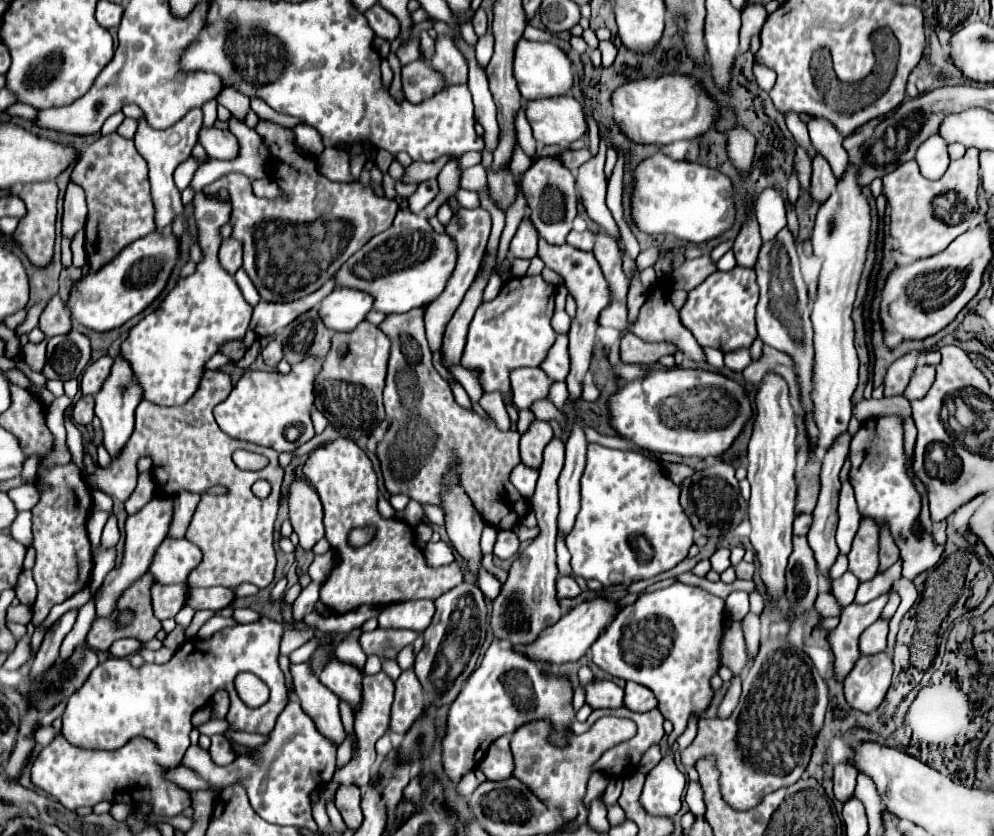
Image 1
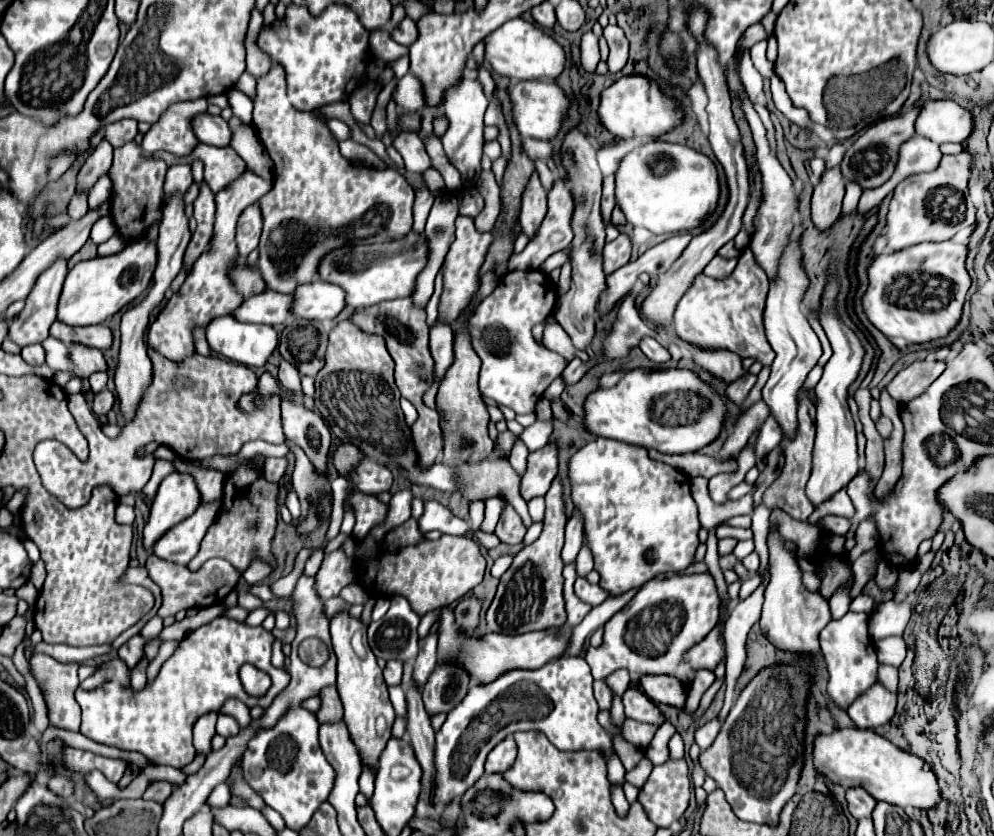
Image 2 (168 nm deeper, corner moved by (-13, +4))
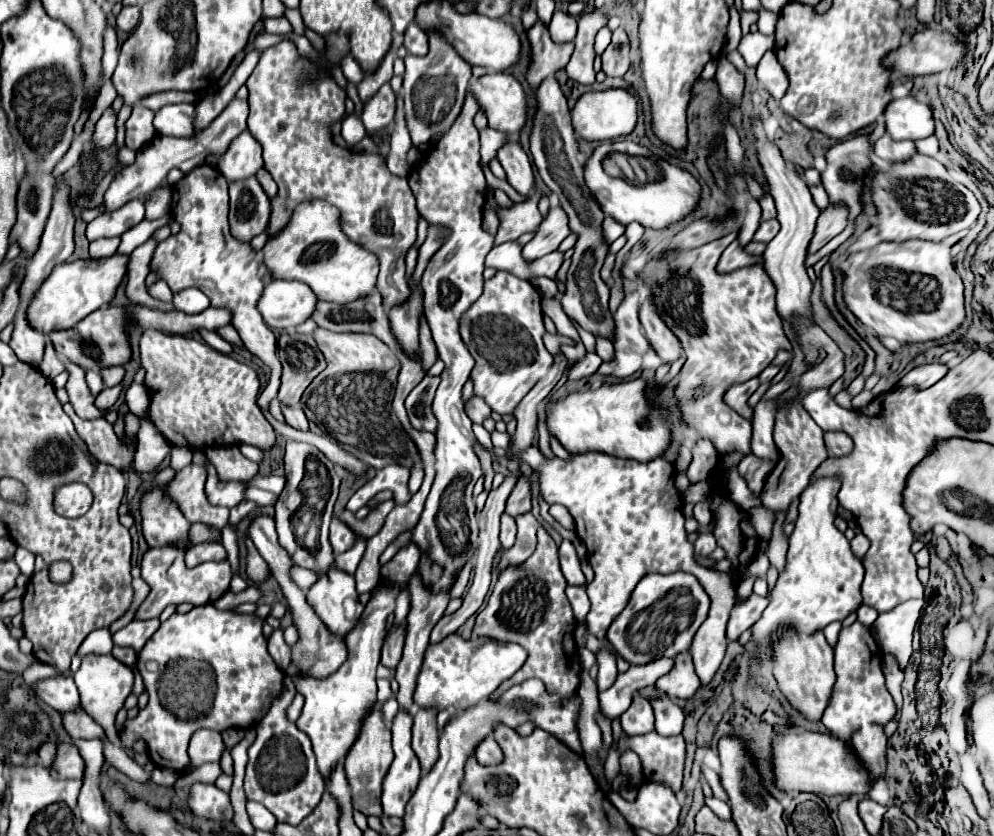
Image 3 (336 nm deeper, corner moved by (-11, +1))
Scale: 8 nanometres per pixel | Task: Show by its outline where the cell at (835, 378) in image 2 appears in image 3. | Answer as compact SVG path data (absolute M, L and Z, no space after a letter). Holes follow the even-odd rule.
M824 476L808 484L808 488L800 494L800 504L798 504L798 520L792 536L788 538L788 560L786 560L786 570L780 574L774 590L772 590L772 600L768 608L762 612L762 618L752 626L752 642L764 642L768 640L768 634L776 630L776 626L794 626L802 636L812 634L814 630L824 628L826 624L834 620L844 620L850 610L858 610L862 604L860 596L860 584L864 580L864 566L862 560L858 560L850 552L850 542L846 536L834 526L836 518L836 506L838 506L838 490L842 486L840 476Z

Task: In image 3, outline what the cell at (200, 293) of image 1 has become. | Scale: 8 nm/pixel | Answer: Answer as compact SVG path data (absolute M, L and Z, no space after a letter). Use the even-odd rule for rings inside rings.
M246 130L230 144L228 152L222 154L218 160L218 170L228 182L244 180L254 176L262 168L262 148Z

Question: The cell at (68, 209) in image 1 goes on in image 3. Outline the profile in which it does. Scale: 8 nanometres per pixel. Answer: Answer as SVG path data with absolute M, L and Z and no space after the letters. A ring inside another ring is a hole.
M108 108L96 124L92 142L96 142L96 150L104 150L110 148L114 140L116 140L116 114L112 112L112 108Z

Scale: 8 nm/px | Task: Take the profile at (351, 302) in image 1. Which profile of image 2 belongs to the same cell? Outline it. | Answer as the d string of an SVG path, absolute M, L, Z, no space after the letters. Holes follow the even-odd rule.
M326 281L298 285L292 293L290 313L308 321L330 321L346 307L344 291Z

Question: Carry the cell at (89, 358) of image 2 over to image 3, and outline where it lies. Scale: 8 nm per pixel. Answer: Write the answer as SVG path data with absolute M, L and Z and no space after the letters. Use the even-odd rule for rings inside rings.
M104 368L102 370L102 378L104 378L104 384L106 386L116 386L116 384L120 384L122 382L122 376L124 376L124 368Z

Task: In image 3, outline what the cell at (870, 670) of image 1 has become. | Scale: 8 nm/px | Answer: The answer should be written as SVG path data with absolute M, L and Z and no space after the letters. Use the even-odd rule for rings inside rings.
M864 726L852 734L852 748L860 762L870 768L874 780L882 776L886 768L886 734L884 726Z

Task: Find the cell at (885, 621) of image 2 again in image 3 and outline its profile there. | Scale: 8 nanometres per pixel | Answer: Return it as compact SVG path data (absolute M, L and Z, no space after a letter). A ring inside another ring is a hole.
M908 600L894 610L878 614L872 624L872 632L884 652L894 654L900 668L906 668L912 654L912 632L920 618L924 600Z

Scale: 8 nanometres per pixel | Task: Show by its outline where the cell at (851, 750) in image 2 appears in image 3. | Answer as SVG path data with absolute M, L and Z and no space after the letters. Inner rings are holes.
M822 732L780 734L774 740L774 772L778 788L786 792L812 792L824 796L868 796L872 790L872 782L868 782L868 774L860 770L860 762L856 762L852 746L844 746L840 738L832 738L832 734Z

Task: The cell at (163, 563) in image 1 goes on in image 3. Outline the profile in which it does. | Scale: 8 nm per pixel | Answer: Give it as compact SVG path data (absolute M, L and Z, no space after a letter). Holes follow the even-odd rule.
M160 486L142 498L142 532L150 548L156 546L186 546L188 528L192 524L184 518L178 506L164 498Z

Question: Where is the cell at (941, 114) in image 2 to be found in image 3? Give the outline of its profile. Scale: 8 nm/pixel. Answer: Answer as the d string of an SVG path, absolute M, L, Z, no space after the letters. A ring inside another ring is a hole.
M914 96L894 100L886 108L886 128L894 140L922 140L934 134L932 106Z

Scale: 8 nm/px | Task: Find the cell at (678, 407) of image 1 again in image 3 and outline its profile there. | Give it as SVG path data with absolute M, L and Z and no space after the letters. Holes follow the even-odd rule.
M642 378L602 384L596 390L566 396L556 402L552 410L548 410L548 430L572 454L598 450L638 462L648 462L662 456L672 444L670 410L660 400L648 400L646 382Z

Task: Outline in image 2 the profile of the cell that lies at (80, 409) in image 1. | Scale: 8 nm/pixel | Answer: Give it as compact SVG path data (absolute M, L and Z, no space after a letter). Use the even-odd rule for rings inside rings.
M104 389L104 391L100 391L100 393L94 397L94 401L92 401L92 411L94 411L98 417L102 417L102 415L106 415L106 413L112 409L114 401L116 401L114 393L108 391L108 389Z

